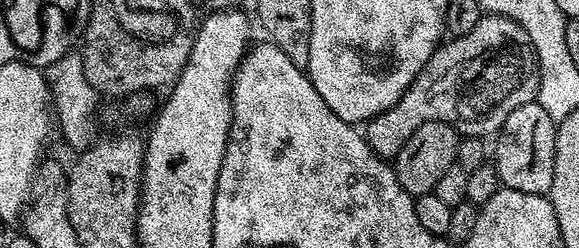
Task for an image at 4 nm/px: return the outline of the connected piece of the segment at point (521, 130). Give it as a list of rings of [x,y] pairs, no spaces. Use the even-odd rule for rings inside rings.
[[[536,101],[526,103],[510,111],[510,119],[500,128],[496,141],[494,164],[505,189],[546,195],[550,183],[554,183],[554,139],[557,122],[546,115],[546,111]]]

